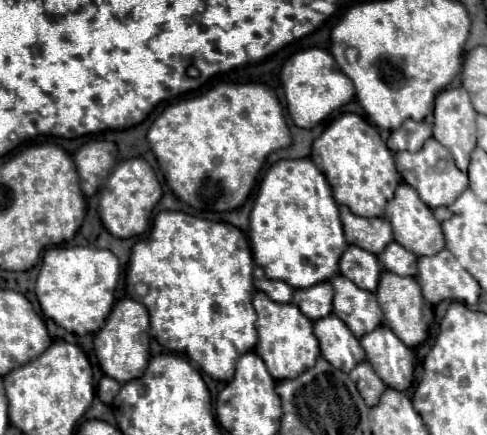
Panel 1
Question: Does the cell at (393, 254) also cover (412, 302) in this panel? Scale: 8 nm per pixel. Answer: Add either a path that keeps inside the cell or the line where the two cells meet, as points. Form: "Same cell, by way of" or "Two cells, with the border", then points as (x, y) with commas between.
Two cells, with the border (382, 270), (391, 271), (392, 273), (396, 273), (396, 275), (415, 277)

